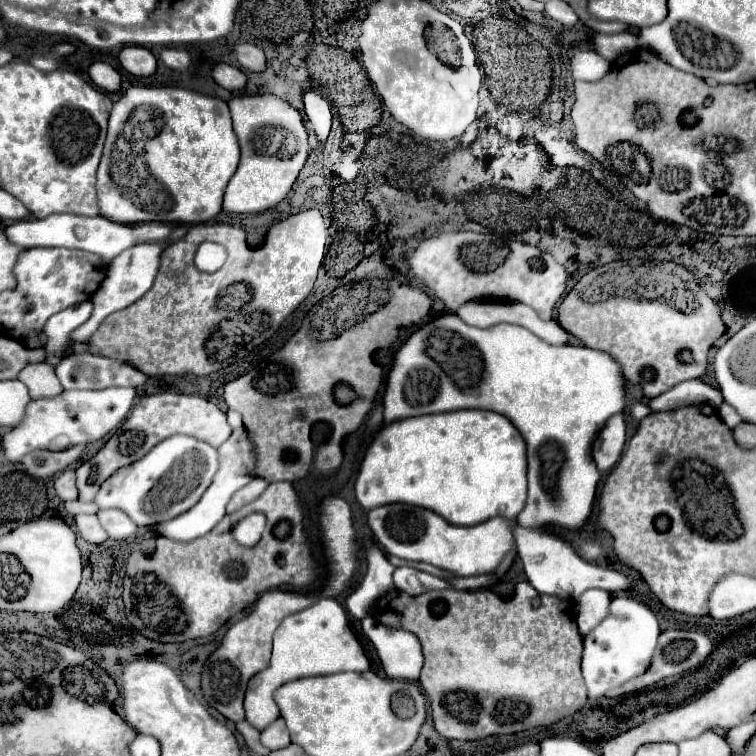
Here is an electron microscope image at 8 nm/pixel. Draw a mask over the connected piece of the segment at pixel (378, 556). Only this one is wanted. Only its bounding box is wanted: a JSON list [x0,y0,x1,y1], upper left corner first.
[345,545,395,619]

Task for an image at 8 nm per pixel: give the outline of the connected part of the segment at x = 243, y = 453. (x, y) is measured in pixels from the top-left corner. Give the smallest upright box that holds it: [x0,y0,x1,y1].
[153,427,255,543]

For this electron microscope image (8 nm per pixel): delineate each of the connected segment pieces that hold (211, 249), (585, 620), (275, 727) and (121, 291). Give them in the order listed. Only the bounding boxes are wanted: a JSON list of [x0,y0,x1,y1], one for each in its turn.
[[194,242,225,273],[577,589,609,635],[261,717,291,749],[89,225,187,319]]

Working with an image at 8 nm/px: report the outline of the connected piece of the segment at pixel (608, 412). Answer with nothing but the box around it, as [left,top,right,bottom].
[383,317,625,529]

